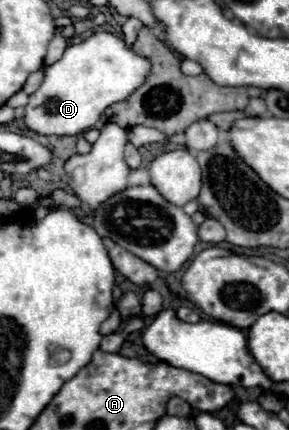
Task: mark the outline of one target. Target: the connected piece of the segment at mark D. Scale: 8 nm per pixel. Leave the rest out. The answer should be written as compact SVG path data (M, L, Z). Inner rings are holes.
M96 32L84 42L68 46L58 62L46 66L46 78L42 86L30 96L26 104L24 122L30 130L44 136L82 134L98 122L110 104L128 98L144 82L148 68L148 60L126 48L122 38L110 32Z

